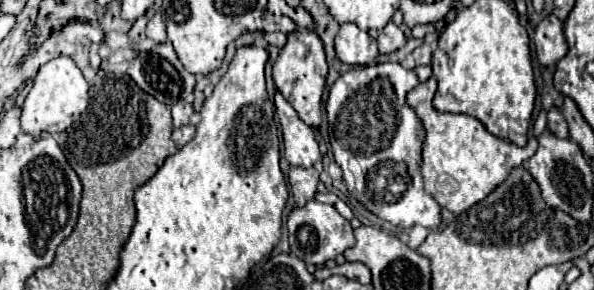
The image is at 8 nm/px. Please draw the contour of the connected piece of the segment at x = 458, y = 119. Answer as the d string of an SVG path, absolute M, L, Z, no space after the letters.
M431 76L427 82L419 84L407 94L409 106L421 118L425 126L423 144L423 180L425 190L455 216L463 214L467 208L475 206L479 200L487 198L505 178L511 168L521 166L529 160L538 148L535 137L521 148L509 140L491 136L479 120L467 114L441 114L433 108L433 96L437 92L437 80Z

